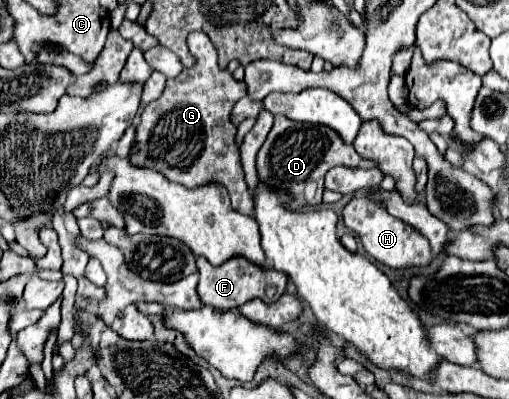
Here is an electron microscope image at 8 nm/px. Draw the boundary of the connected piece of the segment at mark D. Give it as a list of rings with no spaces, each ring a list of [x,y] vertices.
[[[284,116],[274,118],[274,126],[262,144],[256,160],[258,178],[260,182],[290,192],[294,196],[292,208],[302,206],[318,206],[322,202],[324,192],[324,174],[334,166],[360,166],[360,168],[374,168],[376,162],[362,158],[352,144],[346,144],[338,132],[328,126],[318,124],[302,124],[292,122]]]

